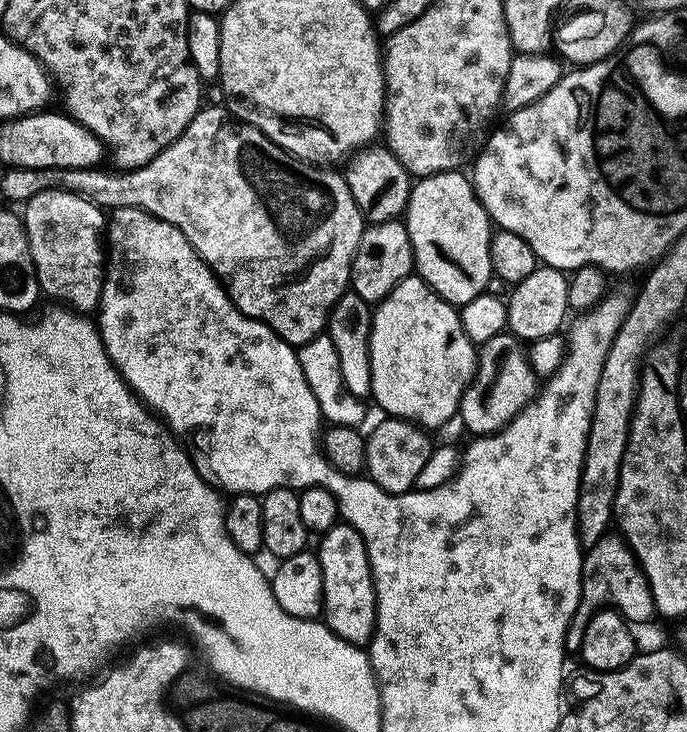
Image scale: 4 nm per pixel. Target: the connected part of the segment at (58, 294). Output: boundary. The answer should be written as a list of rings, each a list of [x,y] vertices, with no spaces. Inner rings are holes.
[[[51,188],[27,200],[22,219],[41,293],[61,300],[61,305],[81,314],[95,313],[100,306],[106,271],[106,248],[102,243],[105,213],[77,193]]]

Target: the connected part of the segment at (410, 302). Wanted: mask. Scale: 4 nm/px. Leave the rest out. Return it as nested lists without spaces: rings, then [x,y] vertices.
[[[418,275],[407,276],[402,282],[398,282],[398,286],[394,286],[394,290],[390,290],[390,294],[386,294],[386,298],[375,305],[372,313],[372,333],[370,334],[370,382],[372,383],[371,399],[376,400],[378,407],[384,411],[389,417],[398,420],[409,420],[411,424],[417,425],[425,430],[433,430],[432,428],[440,428],[448,419],[455,417],[460,410],[460,400],[464,396],[464,391],[472,384],[472,379],[476,376],[476,362],[478,359],[478,348],[466,334],[463,329],[462,318],[458,311],[457,305],[446,302],[440,295],[429,286]]]

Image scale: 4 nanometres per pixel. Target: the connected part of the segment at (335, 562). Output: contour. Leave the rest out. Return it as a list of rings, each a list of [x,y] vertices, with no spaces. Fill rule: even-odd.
[[[338,522],[319,537],[318,555],[324,591],[323,623],[338,638],[351,644],[367,645],[376,632],[376,587],[362,538],[349,524]]]

